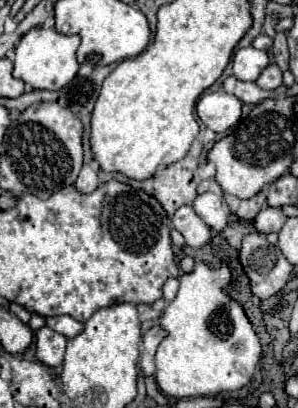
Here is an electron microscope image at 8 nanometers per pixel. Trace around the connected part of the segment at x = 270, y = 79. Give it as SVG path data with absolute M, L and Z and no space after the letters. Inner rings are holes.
M270 63L270 65L260 73L260 77L256 79L256 85L258 85L260 89L268 89L268 91L278 89L278 87L282 85L282 71L278 69L278 65L276 65L276 63Z

